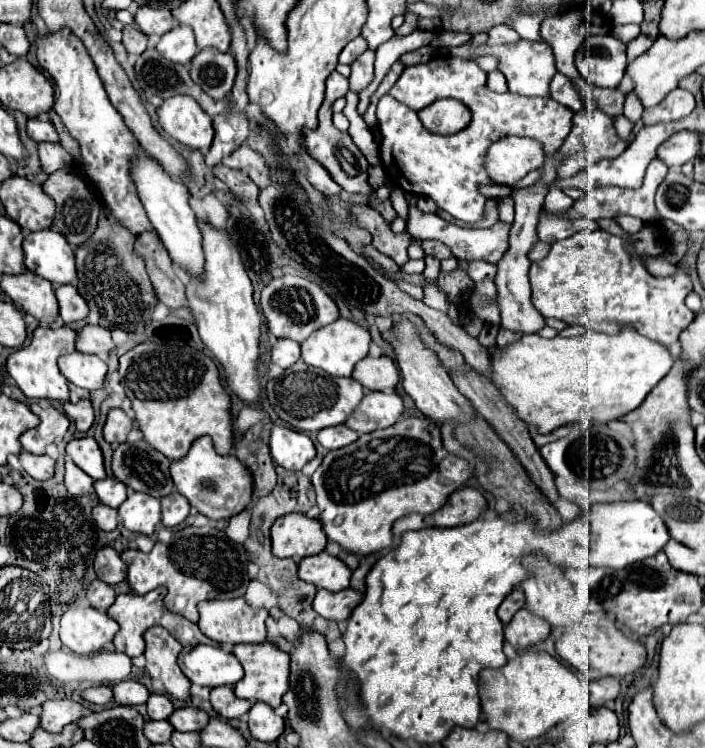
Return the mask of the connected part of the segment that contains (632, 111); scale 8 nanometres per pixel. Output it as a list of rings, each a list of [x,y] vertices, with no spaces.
[[[627,94],[623,116],[625,116],[629,122],[633,122],[633,124],[635,124],[635,122],[641,118],[643,108],[641,108],[641,102],[639,102],[639,100],[633,100],[633,98],[637,98],[637,96],[635,96],[635,94],[633,94],[633,96],[631,96],[631,94]]]

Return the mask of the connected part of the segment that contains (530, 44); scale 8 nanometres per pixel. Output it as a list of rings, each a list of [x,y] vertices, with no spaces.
[[[517,40],[515,44],[501,44],[501,46],[473,46],[465,44],[459,48],[447,48],[451,56],[479,56],[491,54],[499,60],[499,70],[507,78],[509,92],[521,96],[549,96],[549,82],[555,76],[555,58],[551,46],[543,40]]]

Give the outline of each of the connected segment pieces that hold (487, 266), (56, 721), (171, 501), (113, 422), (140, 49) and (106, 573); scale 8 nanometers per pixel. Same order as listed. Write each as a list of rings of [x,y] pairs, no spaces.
[[[471,260],[469,262],[469,270],[467,274],[471,276],[474,282],[481,282],[481,280],[494,280],[497,272],[497,266],[482,260]]]
[[[47,700],[43,702],[41,728],[47,732],[61,732],[67,724],[77,722],[83,716],[83,704],[73,700]]]
[[[173,492],[171,496],[161,498],[161,506],[163,506],[163,520],[161,522],[167,528],[181,524],[189,516],[189,510],[191,510],[189,502],[179,492]]]
[[[115,408],[107,416],[107,424],[105,424],[103,434],[109,444],[121,444],[127,440],[127,434],[131,428],[133,428],[133,420],[121,408]]]
[[[125,26],[123,44],[129,54],[143,54],[147,48],[147,36],[143,32],[139,32],[139,28],[135,28],[135,26]]]
[[[105,546],[97,552],[93,568],[97,572],[97,578],[107,584],[119,584],[127,578],[127,566],[119,558],[119,552],[111,546]]]

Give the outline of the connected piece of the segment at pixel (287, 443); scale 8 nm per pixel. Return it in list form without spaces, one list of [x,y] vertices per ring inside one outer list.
[[[287,426],[271,428],[271,456],[285,470],[301,470],[307,462],[315,458],[315,446],[311,438],[303,432],[297,432]]]

